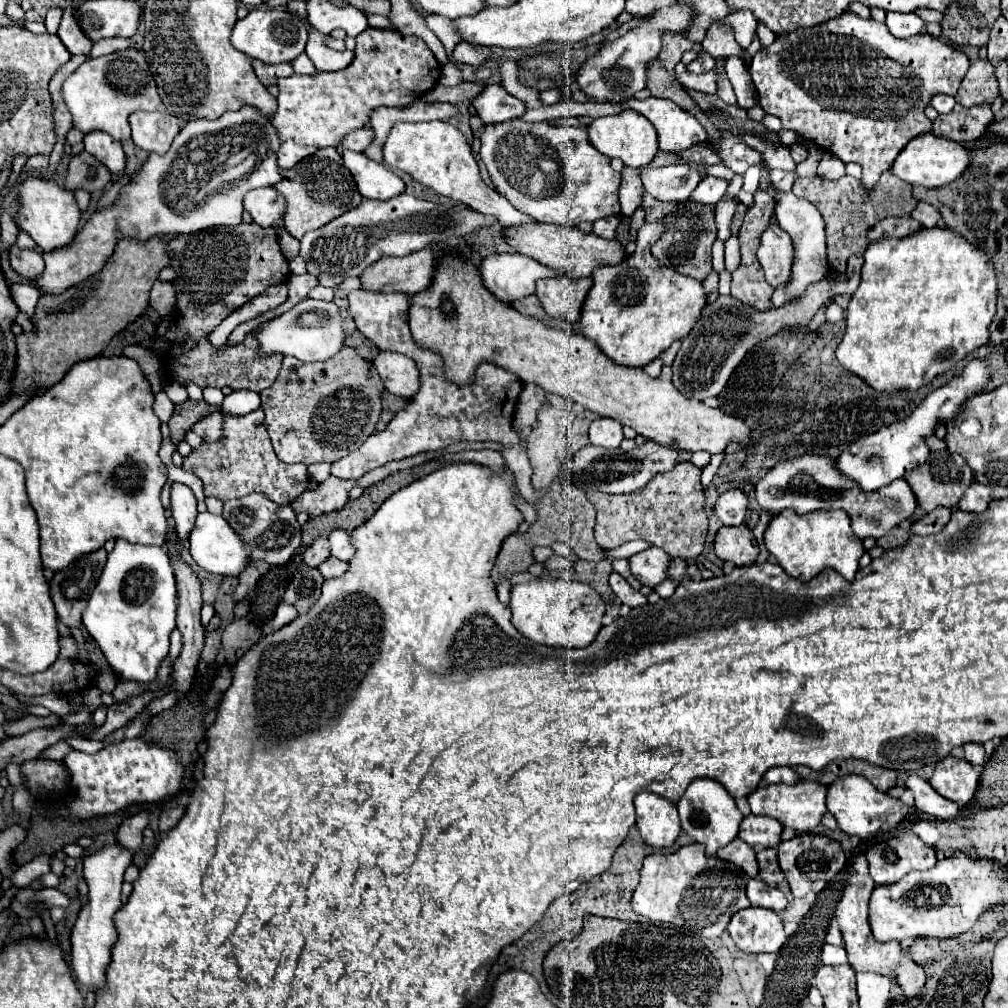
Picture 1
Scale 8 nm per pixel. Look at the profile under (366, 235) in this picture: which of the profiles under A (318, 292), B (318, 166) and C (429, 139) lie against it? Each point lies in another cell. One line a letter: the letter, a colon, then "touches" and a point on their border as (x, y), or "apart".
A: touches (326, 286)
B: touches (332, 220)
C: touches (479, 211)

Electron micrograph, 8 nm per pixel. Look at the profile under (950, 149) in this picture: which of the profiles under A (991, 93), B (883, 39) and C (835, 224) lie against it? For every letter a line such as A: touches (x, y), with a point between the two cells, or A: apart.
A: apart
B: touches (906, 145)
C: touches (900, 178)

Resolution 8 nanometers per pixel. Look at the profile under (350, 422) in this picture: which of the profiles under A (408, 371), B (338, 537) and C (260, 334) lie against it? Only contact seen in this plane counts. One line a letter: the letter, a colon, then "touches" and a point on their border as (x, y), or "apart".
A: touches (378, 375)
B: apart
C: touches (316, 360)

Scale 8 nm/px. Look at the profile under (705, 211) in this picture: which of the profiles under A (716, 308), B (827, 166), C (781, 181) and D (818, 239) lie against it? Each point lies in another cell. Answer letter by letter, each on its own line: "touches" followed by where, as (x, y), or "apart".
A: apart
B: apart
C: apart
D: apart

